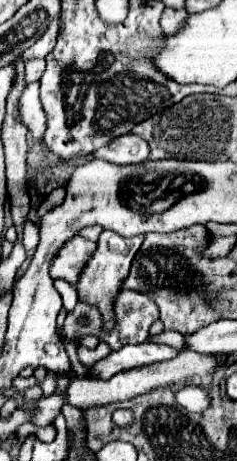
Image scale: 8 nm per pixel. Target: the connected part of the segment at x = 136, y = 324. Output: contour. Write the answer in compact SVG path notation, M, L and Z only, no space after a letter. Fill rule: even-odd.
M119 291L119 293L115 295L115 301L113 301L113 315L115 315L115 325L113 325L111 331L107 331L107 329L103 327L103 315L99 313L99 309L97 309L95 305L89 305L87 301L79 301L79 303L75 305L75 309L69 311L67 317L65 317L65 323L63 323L63 327L61 327L63 339L79 347L79 337L77 337L77 335L83 337L83 333L91 333L91 335L99 337L99 341L107 343L107 345L111 347L111 351L117 351L117 349L121 349L121 347L127 345L127 343L143 343L143 341L147 341L147 339L149 339L149 327L153 325L153 321L159 319L157 305L155 305L151 299L147 299L147 295L141 295L141 293L137 293L137 291ZM81 315L85 315L85 317L89 319L87 325L79 325L79 323L77 323Z

